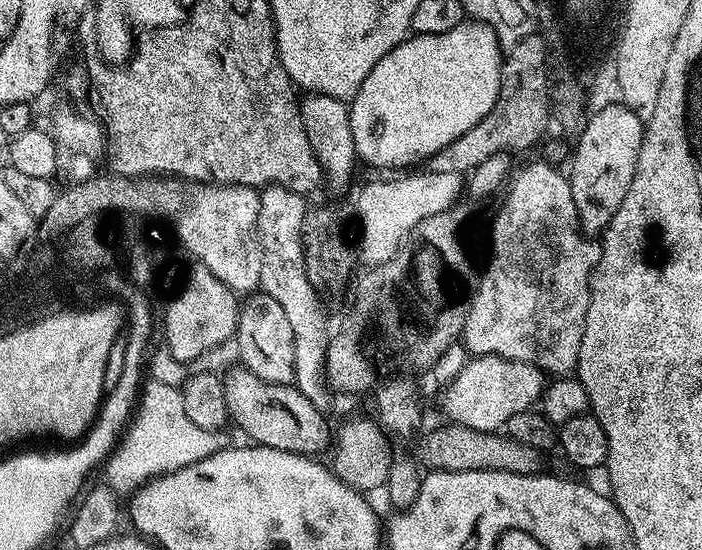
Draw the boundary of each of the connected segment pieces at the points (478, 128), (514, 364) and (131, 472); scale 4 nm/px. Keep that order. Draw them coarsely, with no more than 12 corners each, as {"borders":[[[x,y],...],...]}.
{"borders":[[[547,42],[507,49],[490,114],[426,161],[467,174],[541,143],[550,124]],[[475,356],[447,383],[453,423],[496,432],[529,411],[543,369]],[[164,380],[106,460],[106,484],[131,494],[152,477],[218,450],[184,424],[184,398]]]}

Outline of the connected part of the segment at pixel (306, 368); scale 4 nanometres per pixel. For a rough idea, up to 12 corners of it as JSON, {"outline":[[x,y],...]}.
{"outline":[[259,189],[260,288],[294,330],[294,386],[332,400],[330,327],[306,274],[305,197]]}

